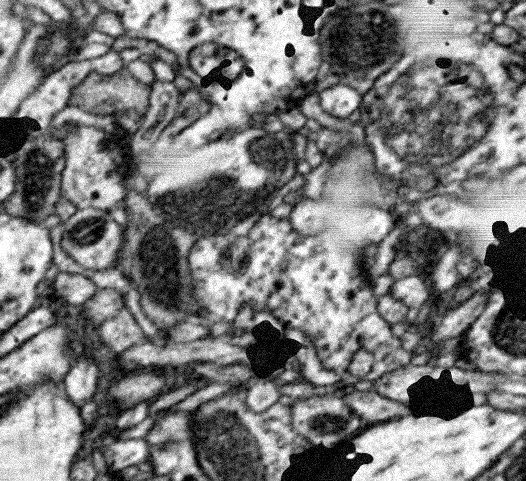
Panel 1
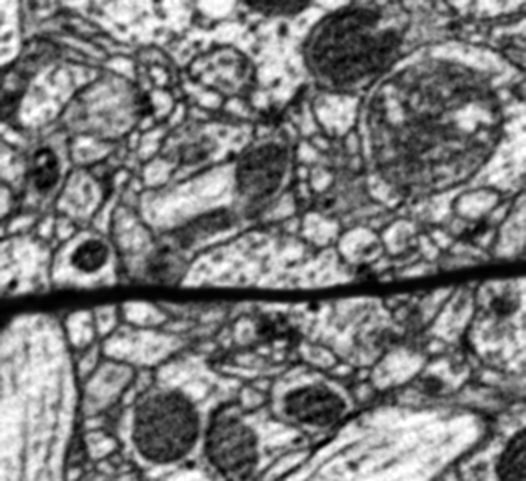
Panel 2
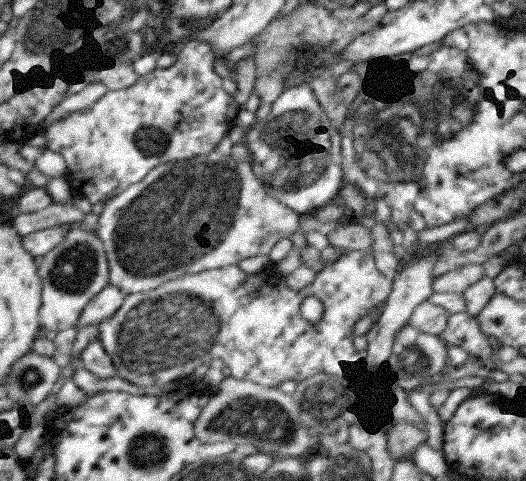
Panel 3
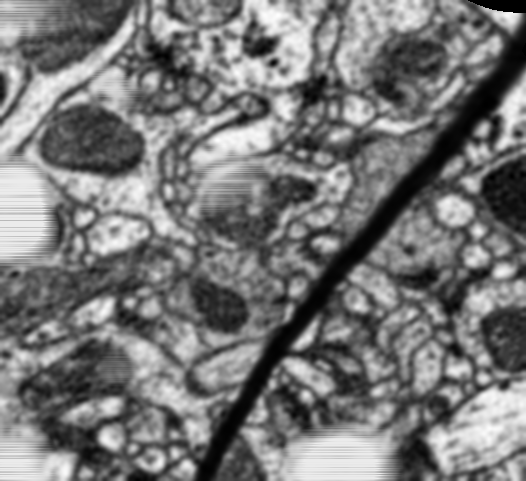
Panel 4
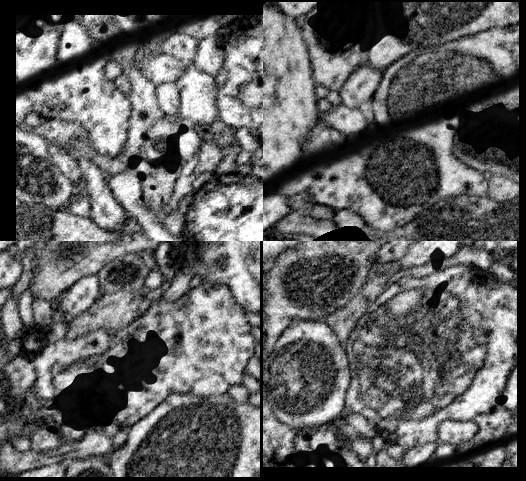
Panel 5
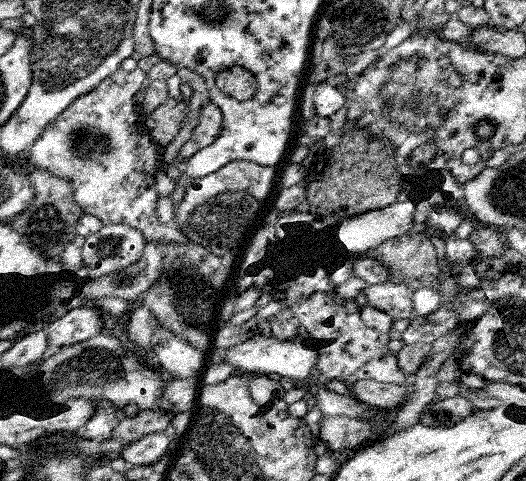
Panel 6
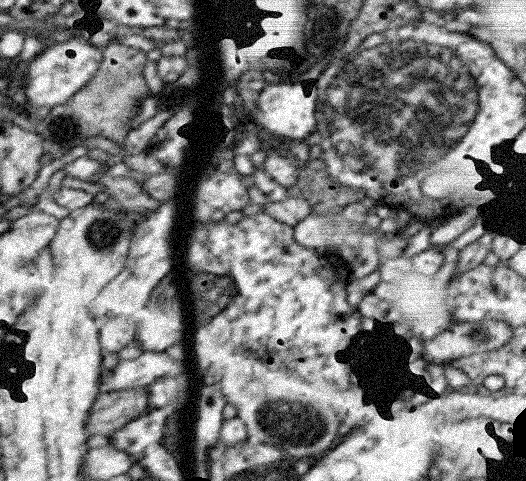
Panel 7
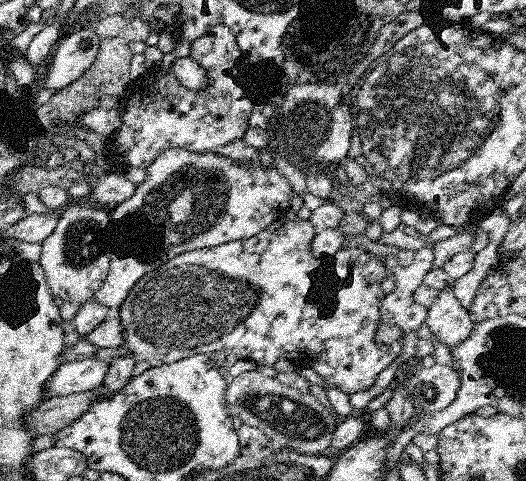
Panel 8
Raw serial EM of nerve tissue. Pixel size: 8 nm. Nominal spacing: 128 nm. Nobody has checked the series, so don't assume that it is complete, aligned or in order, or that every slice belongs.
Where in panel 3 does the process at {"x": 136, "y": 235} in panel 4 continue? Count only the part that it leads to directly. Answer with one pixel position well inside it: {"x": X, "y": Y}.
{"x": 71, "y": 274}

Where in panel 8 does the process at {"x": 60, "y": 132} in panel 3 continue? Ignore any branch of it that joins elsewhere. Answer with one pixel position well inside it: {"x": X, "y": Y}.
{"x": 172, "y": 117}

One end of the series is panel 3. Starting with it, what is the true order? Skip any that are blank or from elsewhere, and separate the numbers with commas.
3, 5, 8, 7, 2, 1, 6, 4

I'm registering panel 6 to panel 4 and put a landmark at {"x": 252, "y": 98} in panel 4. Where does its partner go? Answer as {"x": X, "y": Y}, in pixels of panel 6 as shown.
{"x": 262, "y": 107}

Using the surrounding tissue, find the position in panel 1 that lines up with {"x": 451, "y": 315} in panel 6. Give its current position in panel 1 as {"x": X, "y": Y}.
{"x": 454, "y": 307}

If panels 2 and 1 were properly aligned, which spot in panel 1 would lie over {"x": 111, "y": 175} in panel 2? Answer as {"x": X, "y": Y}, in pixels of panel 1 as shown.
{"x": 109, "y": 160}

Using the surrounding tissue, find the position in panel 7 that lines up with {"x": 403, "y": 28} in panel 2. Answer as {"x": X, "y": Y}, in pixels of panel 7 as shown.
{"x": 368, "y": 18}

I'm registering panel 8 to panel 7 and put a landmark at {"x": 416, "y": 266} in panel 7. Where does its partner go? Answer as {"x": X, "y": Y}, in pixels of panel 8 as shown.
{"x": 442, "y": 269}

